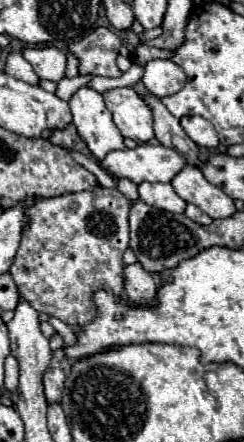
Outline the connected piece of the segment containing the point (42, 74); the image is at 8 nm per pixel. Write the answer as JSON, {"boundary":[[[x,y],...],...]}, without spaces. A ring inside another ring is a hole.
{"boundary":[[[46,46],[46,48],[26,48],[22,56],[32,64],[38,78],[60,82],[66,70],[66,56],[62,50]]]}

